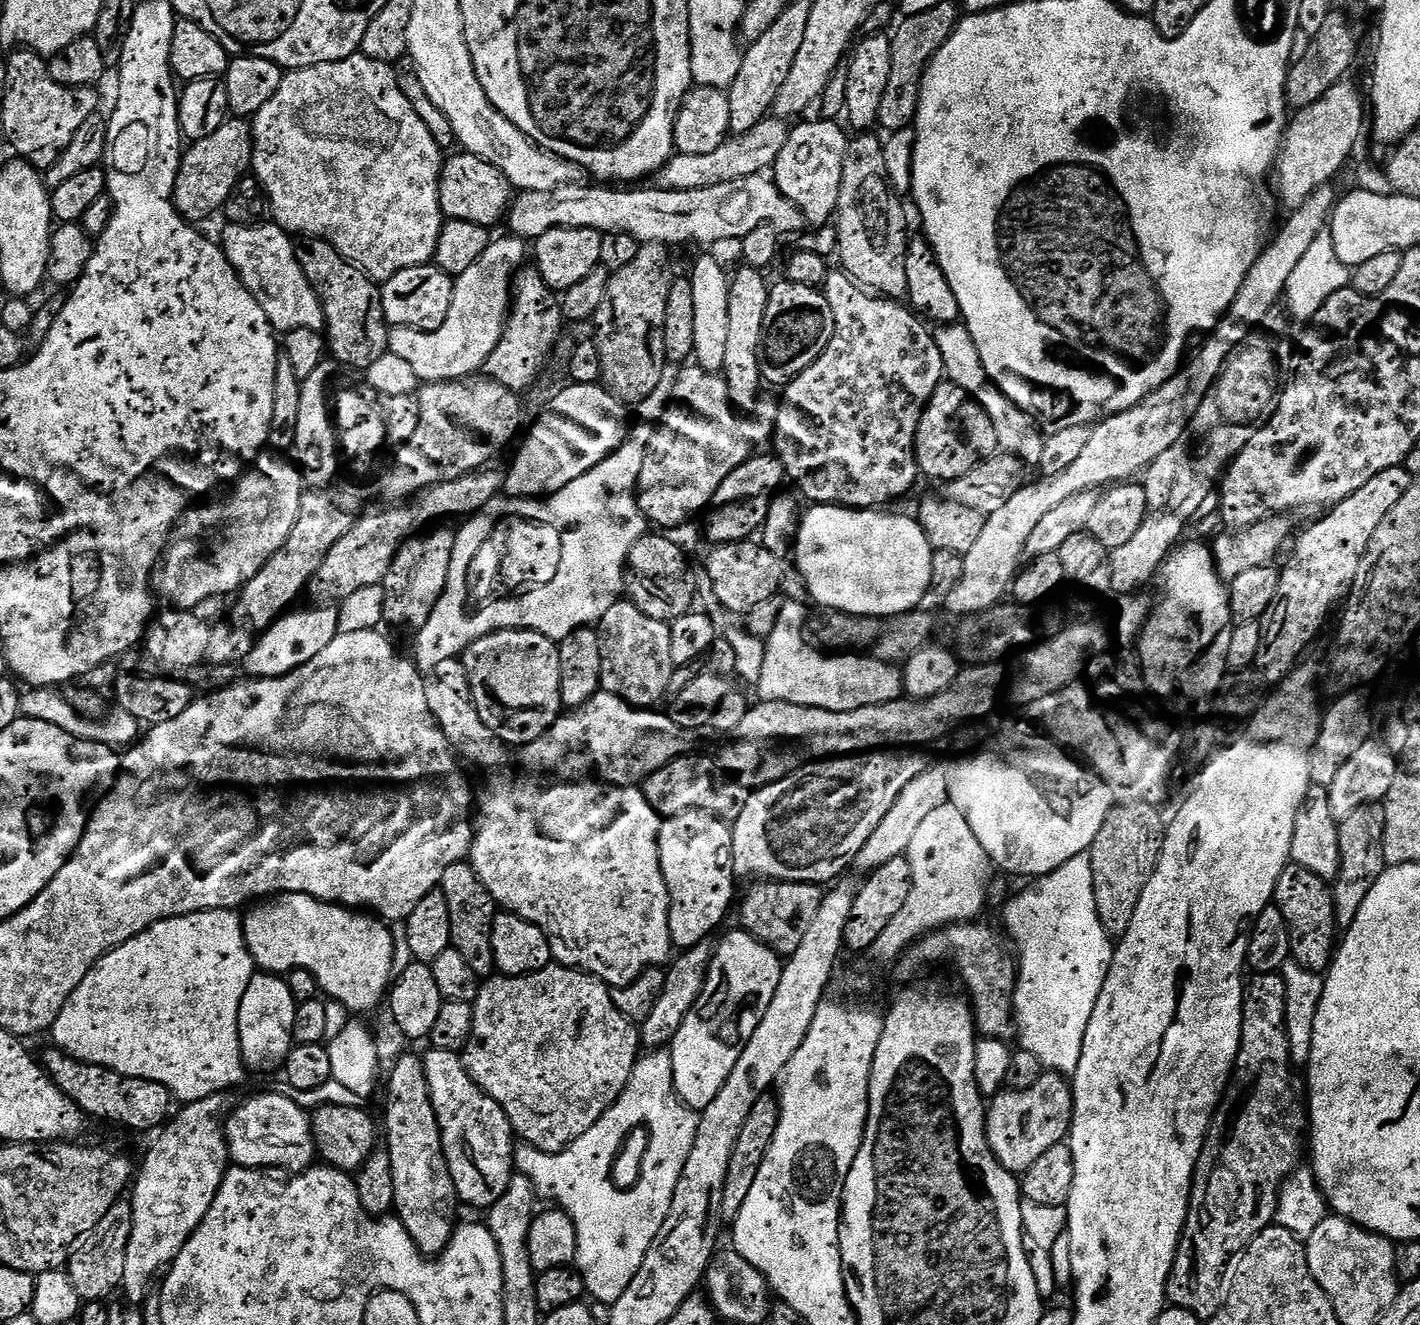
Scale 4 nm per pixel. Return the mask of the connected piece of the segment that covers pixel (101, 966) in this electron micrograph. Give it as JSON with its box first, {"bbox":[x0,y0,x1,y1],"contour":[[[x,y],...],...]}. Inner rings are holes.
{"bbox":[50,908,257,1102],"contour":[[[219,908],[209,912],[195,912],[189,916],[175,916],[169,920],[158,922],[138,934],[132,940],[127,940],[121,948],[101,958],[96,967],[86,974],[78,986],[78,990],[64,1003],[64,1010],[58,1016],[50,1029],[50,1037],[71,1059],[79,1060],[82,1064],[97,1064],[110,1072],[116,1072],[120,1076],[133,1076],[135,1080],[149,1080],[158,1082],[172,1091],[173,1097],[180,1102],[205,1100],[211,1096],[219,1097],[220,1092],[240,1084],[246,1077],[246,1069],[243,1056],[240,1053],[239,1038],[239,1010],[243,1004],[243,995],[254,973],[257,971],[256,962],[248,952],[244,941],[244,922],[241,913],[236,910]]]}

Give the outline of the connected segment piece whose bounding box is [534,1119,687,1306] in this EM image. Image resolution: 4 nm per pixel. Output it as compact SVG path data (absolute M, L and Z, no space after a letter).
M603 1119L594 1126L590 1126L590 1130L582 1134L582 1138L575 1140L563 1152L536 1152L534 1156L536 1158L535 1187L541 1197L553 1196L560 1203L557 1205L574 1222L578 1234L578 1254L575 1267L584 1280L587 1295L589 1297L592 1295L598 1303L605 1304L605 1306L616 1304L618 1298L626 1294L638 1270L642 1270L648 1251L656 1247L667 1220L664 1212L670 1214L671 1206L668 1200L674 1202L672 1184L678 1186L679 1180L676 1176L682 1178L687 1162L684 1156L668 1156L668 1160L642 1160L640 1181L629 1192L623 1192L622 1189L616 1188L615 1182L612 1181L611 1154L600 1152L600 1144L607 1145L609 1140L610 1124L607 1119Z

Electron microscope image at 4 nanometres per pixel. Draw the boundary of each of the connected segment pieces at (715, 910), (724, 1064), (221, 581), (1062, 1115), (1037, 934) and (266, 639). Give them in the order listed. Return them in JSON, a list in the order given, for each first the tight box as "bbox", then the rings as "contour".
[{"bbox":[660,812,738,950],"contour":[[[683,812],[681,816],[667,817],[660,826],[660,865],[668,887],[668,925],[673,945],[680,950],[703,945],[703,940],[723,922],[736,892],[738,877],[732,867],[731,827],[710,812]]]},{"bbox":[670,931,782,1110],"contour":[[[739,931],[730,933],[725,938],[720,953],[714,956],[706,972],[704,993],[696,1001],[695,1009],[689,1012],[682,1022],[678,1034],[670,1045],[673,1056],[673,1084],[676,1092],[689,1108],[695,1110],[710,1106],[710,1102],[718,1098],[734,1066],[738,1066],[738,1058],[742,1058],[742,1050],[746,1050],[750,1038],[754,1038],[754,1032],[758,1030],[768,1007],[774,1002],[774,992],[778,990],[782,967],[781,957],[774,949],[757,940],[751,932]]]},{"bbox":[162,464,306,610],"contour":[[[280,464],[269,472],[245,471],[231,485],[232,493],[225,500],[208,504],[205,508],[193,507],[187,513],[188,525],[185,526],[184,533],[171,541],[162,560],[164,592],[176,603],[173,605],[177,609],[196,610],[199,609],[199,604],[206,603],[211,596],[231,597],[239,593],[266,566],[272,556],[284,549],[299,522],[300,508],[306,499],[306,485],[301,469],[293,464]]]},{"bbox":[986,1071,1072,1172],"contour":[[[1045,1071],[1030,1089],[1004,1090],[991,1097],[986,1108],[988,1145],[1007,1172],[1027,1172],[1050,1146],[1065,1143],[1072,1126],[1072,1085],[1063,1075]]]},{"bbox":[1003,870,1114,1058],"contour":[[[1072,870],[1051,872],[1039,877],[1033,883],[1036,884],[1033,888],[1018,893],[1004,908],[1003,927],[1018,949],[1018,977],[1016,993],[1013,996],[1014,1020],[1018,1025],[1018,1032],[1020,1028],[1018,1044],[1021,1049],[1030,1051],[1037,1058],[1082,1058],[1086,1026],[1090,1026],[1090,1014],[1094,1014],[1098,994],[1102,994],[1102,986],[1112,965],[1114,940],[1102,926],[1102,918],[1098,918],[1098,906],[1094,898],[1094,874],[1090,870],[1068,871]]]},{"bbox":[246,606,338,680],"contour":[[[312,606],[309,612],[296,612],[285,615],[276,621],[274,627],[263,633],[255,641],[255,648],[246,661],[248,676],[262,680],[273,680],[275,676],[285,676],[295,668],[300,668],[310,658],[322,654],[326,646],[330,646],[332,639],[338,634],[336,628],[336,612],[332,606]]]}]

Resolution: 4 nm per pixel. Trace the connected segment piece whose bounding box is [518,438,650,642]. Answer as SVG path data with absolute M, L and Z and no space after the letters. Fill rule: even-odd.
M632 438L625 439L623 446L611 452L598 466L591 468L582 478L574 478L562 490L552 493L541 503L536 498L524 498L520 509L525 512L552 512L556 518L564 518L564 526L574 526L574 532L566 536L564 552L570 552L570 558L564 558L560 564L566 566L566 578L556 578L554 594L534 594L526 600L526 614L518 614L522 624L536 625L536 632L557 642L573 635L579 628L599 625L600 619L621 599L626 592L626 565L632 548L649 531L650 524L638 499L638 485L642 474L643 450L636 447Z

